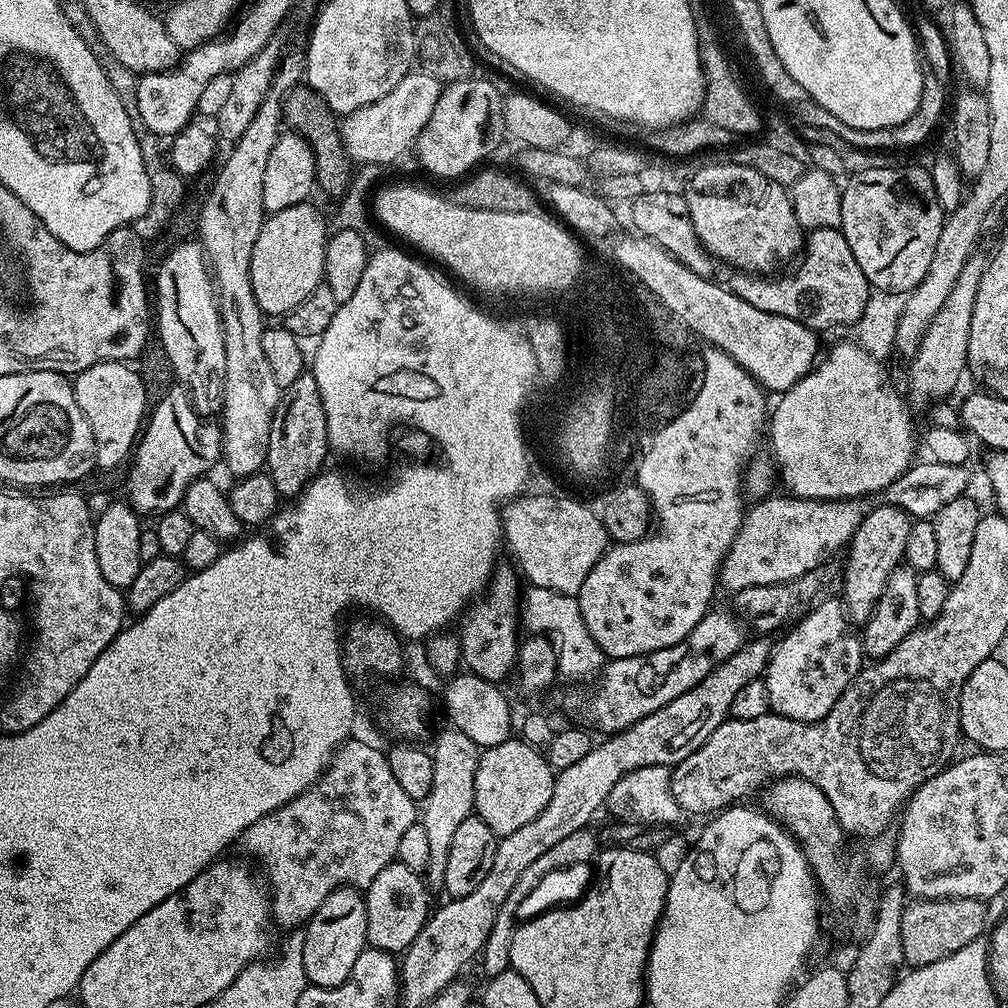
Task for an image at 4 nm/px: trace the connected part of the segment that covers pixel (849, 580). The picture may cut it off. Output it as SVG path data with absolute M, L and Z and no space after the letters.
M883 502L866 512L846 552L848 562L844 570L842 603L853 625L862 626L872 617L874 606L878 606L878 598L882 598L882 590L886 590L886 582L890 582L890 574L905 563L913 523L913 518L907 512Z

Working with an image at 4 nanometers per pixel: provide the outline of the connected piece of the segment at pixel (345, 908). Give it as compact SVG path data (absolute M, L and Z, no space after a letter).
M346 887L330 893L326 902L322 902L322 906L318 906L315 914L303 925L302 939L302 966L309 985L325 990L342 986L342 982L350 978L358 954L362 954L368 944L366 902L361 889Z

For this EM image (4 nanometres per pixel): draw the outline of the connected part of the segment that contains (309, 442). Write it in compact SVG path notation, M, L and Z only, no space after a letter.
M305 370L280 393L280 401L270 422L266 471L281 498L295 498L315 476L320 475L327 456L330 456L330 449L326 434L326 410L322 410L322 394L318 394L318 382L314 382L311 371Z

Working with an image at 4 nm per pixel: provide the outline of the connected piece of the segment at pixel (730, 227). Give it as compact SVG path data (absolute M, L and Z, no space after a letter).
M772 184L767 196L772 199L768 208L748 208L748 204L736 204L736 200L724 200L724 196L700 196L700 200L692 196L692 208L688 217L692 220L705 252L725 265L749 274L775 273L779 269L776 267L783 260L790 259L792 255L793 259L803 249L806 236L794 214L789 189L783 184Z

